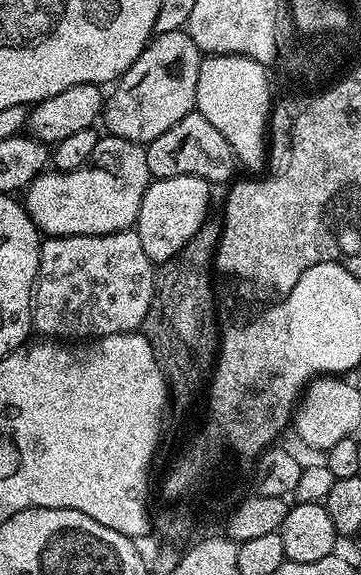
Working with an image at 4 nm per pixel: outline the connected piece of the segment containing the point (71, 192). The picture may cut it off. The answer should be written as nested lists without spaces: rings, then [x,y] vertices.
[[[102,135],[99,136],[96,151],[92,151],[88,163],[76,167],[76,171],[67,173],[44,172],[31,183],[24,193],[26,213],[34,220],[34,226],[46,237],[125,233],[137,222],[140,215],[140,203],[144,199],[144,191],[150,186],[151,180],[146,151],[139,142]]]

